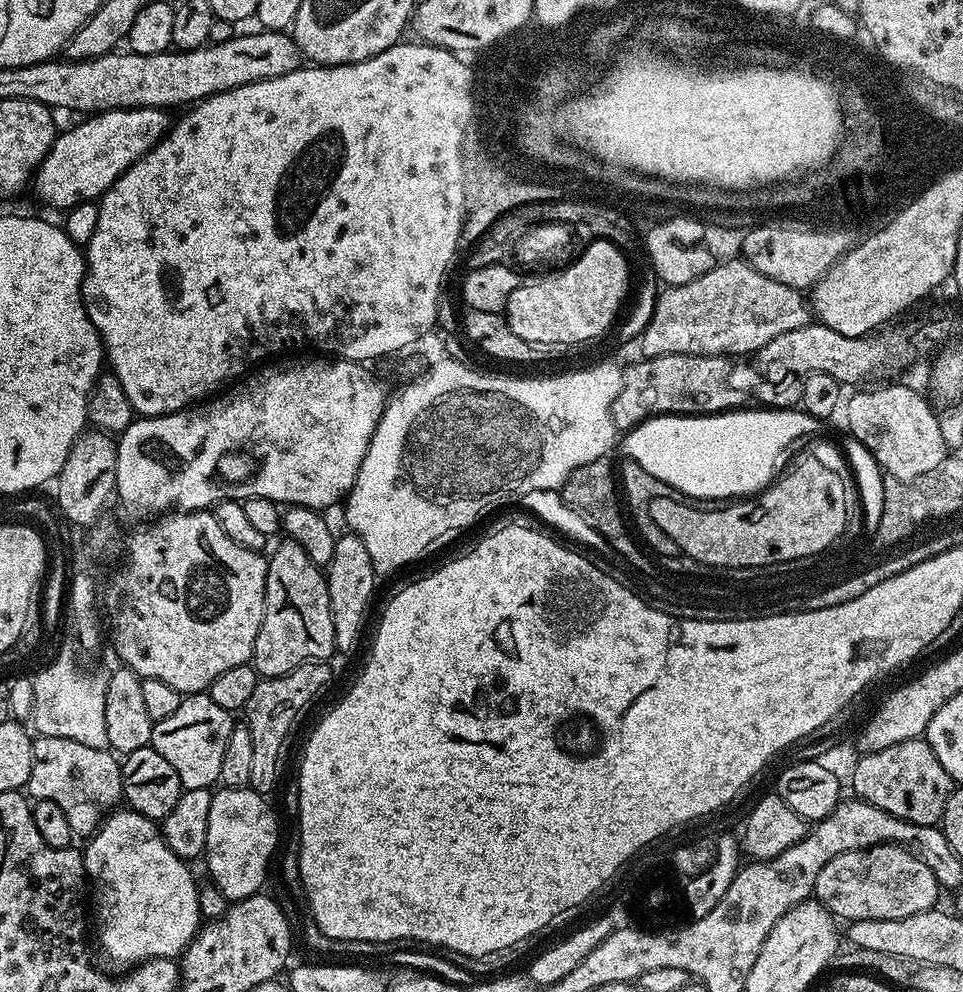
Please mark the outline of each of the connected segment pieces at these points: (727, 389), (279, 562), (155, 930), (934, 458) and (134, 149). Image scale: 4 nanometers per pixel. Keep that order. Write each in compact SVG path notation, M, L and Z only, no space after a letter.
M662 354L637 359L633 368L623 369L624 385L612 403L617 429L627 434L653 416L669 414L719 414L739 409L762 377L747 359L698 354Z
M284 538L279 541L273 552L268 556L268 573L266 574L266 594L264 595L264 621L258 630L258 638L254 642L251 665L256 669L257 676L285 676L303 664L324 662L331 652L337 651L334 638L334 618L330 614L330 594L328 581L321 565L310 562L306 550L298 546L298 542Z
M113 810L92 833L82 848L87 883L96 891L96 916L100 919L100 948L108 960L135 966L146 960L171 960L183 954L202 927L198 881L192 877L189 861L182 859L164 840L157 821L131 810Z
M888 382L885 388L876 388L873 392L860 392L864 390L856 390L852 397L847 397L846 400L846 408L848 404L848 428L850 431L851 439L857 440L858 442L862 442L862 446L866 446L866 450L870 450L870 454L875 458L877 464L880 465L881 469L887 475L893 476L895 480L916 480L920 476L925 476L926 474L930 474L935 470L938 465L942 463L944 459L946 459L946 445L944 443L944 435L942 434L942 430L940 429L940 418L937 412L937 409L932 409L928 402L930 403L929 397L925 395L923 396L920 392L915 392L912 388L907 388L904 384L892 384L896 382Z
M115 108L109 112L97 112L89 115L81 124L73 126L69 132L61 131L52 141L46 158L36 167L34 188L36 196L52 208L67 210L75 204L99 201L104 191L119 178L127 168L134 166L152 149L163 136L168 135L170 127L169 113L158 108Z

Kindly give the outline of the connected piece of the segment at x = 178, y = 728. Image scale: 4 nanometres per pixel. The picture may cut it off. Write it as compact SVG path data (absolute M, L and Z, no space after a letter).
M188 694L181 699L174 714L152 725L150 747L174 766L184 789L212 788L219 781L222 758L226 758L226 742L230 742L233 727L233 713L222 710L214 698L207 694Z

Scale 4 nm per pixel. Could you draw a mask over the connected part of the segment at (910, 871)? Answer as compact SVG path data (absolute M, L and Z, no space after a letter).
M875 844L856 852L836 854L822 866L814 889L815 899L844 922L910 918L910 914L937 907L940 895L940 883L930 874L930 866L901 844Z

